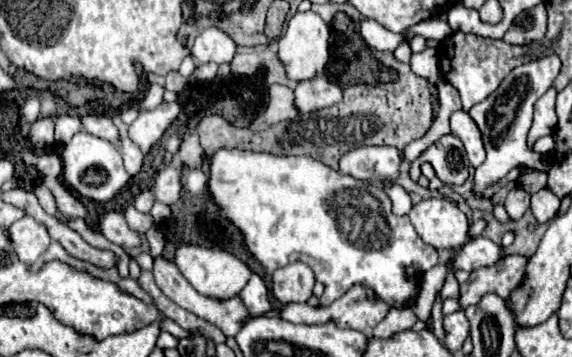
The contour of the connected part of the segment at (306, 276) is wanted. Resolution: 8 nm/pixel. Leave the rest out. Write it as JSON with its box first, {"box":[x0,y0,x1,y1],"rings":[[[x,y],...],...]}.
{"box":[272,263,314,303],"rings":[[[292,263],[288,267],[276,269],[272,277],[272,291],[278,301],[286,303],[306,303],[312,295],[314,273],[304,263]]]}

